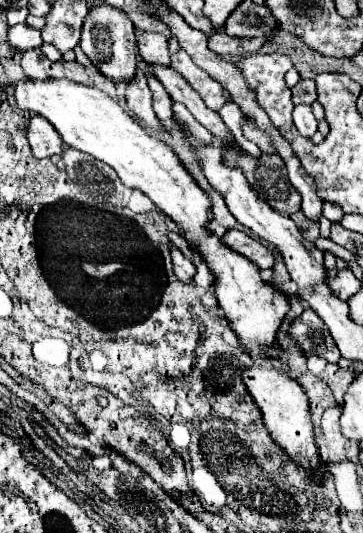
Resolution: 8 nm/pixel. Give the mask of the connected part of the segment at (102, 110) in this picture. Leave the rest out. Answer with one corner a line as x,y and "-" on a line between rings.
66,78
60,80
22,80
16,84
16,104
22,110
44,116
62,136
62,140
80,152
92,154
96,160
112,166
122,184
144,192
156,208
166,214
178,228
180,236
194,248
204,264
210,268
216,286
216,300
236,332
238,342
248,350
248,364
242,372
242,382
248,388
254,404
262,412
262,422
268,428
272,440
292,458
300,468
308,484
324,482
322,462
314,440
314,426
308,412
308,398
302,386
288,376
286,370
274,366
274,358
268,356
276,348
276,334
284,316
288,314
290,300
280,288
262,280
254,262
228,248
220,236
208,228
210,196
196,184
190,172
184,168
178,154
160,140
154,140
114,98
98,88
90,88

